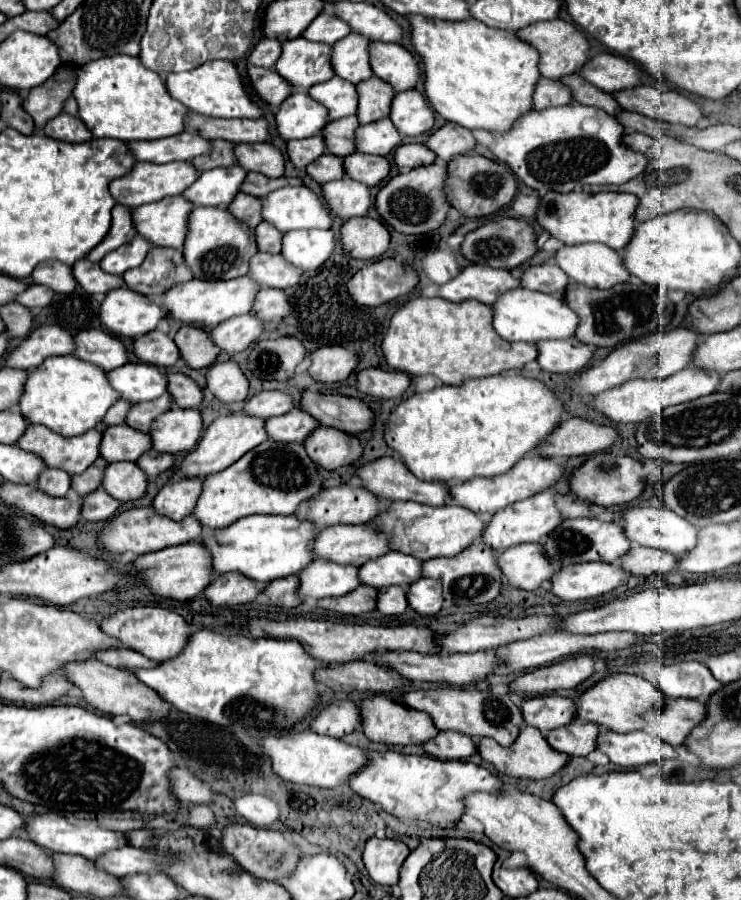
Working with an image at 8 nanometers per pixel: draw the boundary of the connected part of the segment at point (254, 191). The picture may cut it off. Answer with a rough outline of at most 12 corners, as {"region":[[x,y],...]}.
{"region":[[247,172],[241,192],[265,198],[283,186],[301,186],[299,178],[271,180]]}

